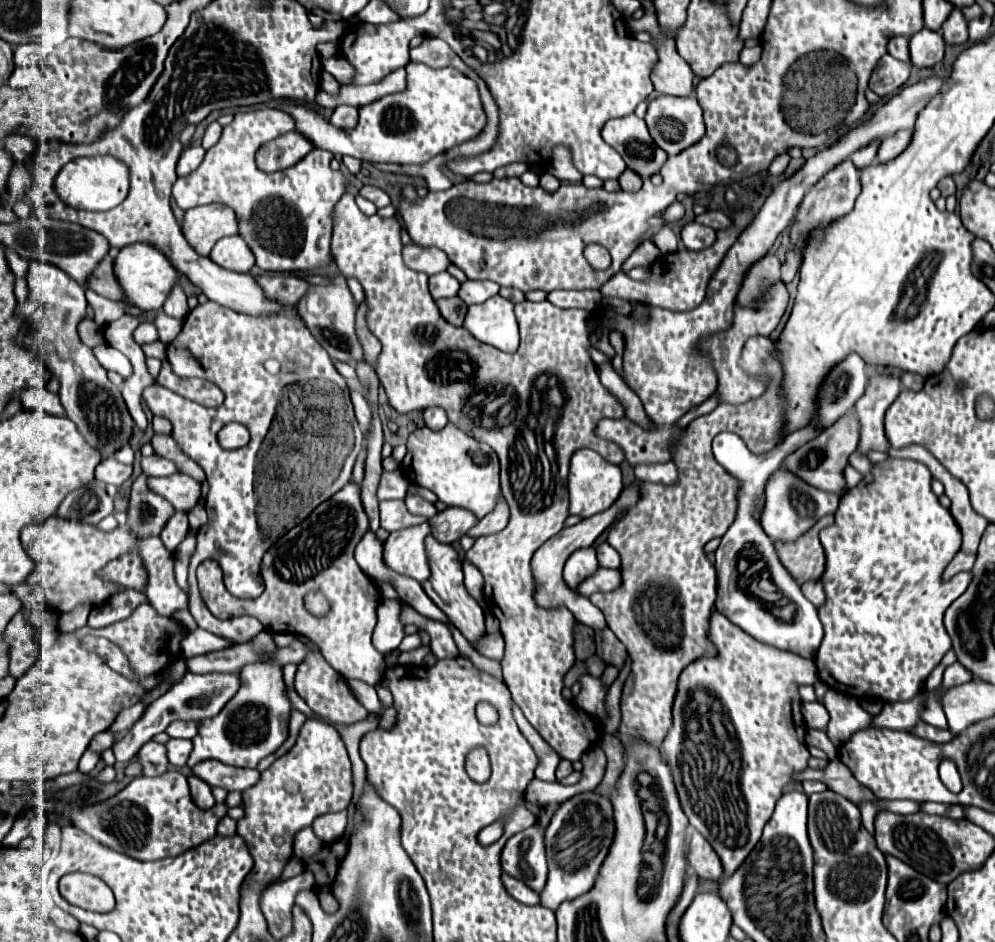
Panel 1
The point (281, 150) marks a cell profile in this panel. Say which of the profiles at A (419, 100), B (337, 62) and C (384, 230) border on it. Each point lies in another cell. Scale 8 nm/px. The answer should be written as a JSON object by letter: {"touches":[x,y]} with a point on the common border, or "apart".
{"A":{"touches":[305,138]},"B":"apart","C":"apart"}

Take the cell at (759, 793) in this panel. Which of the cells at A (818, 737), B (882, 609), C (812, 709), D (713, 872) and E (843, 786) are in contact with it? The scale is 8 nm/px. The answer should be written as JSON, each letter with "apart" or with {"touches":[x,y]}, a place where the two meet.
{"A":{"touches":[804,738]},"B":{"touches":[816,668]},"C":{"touches":[803,716]},"D":{"touches":[713,849]},"E":{"touches":[798,772]}}

